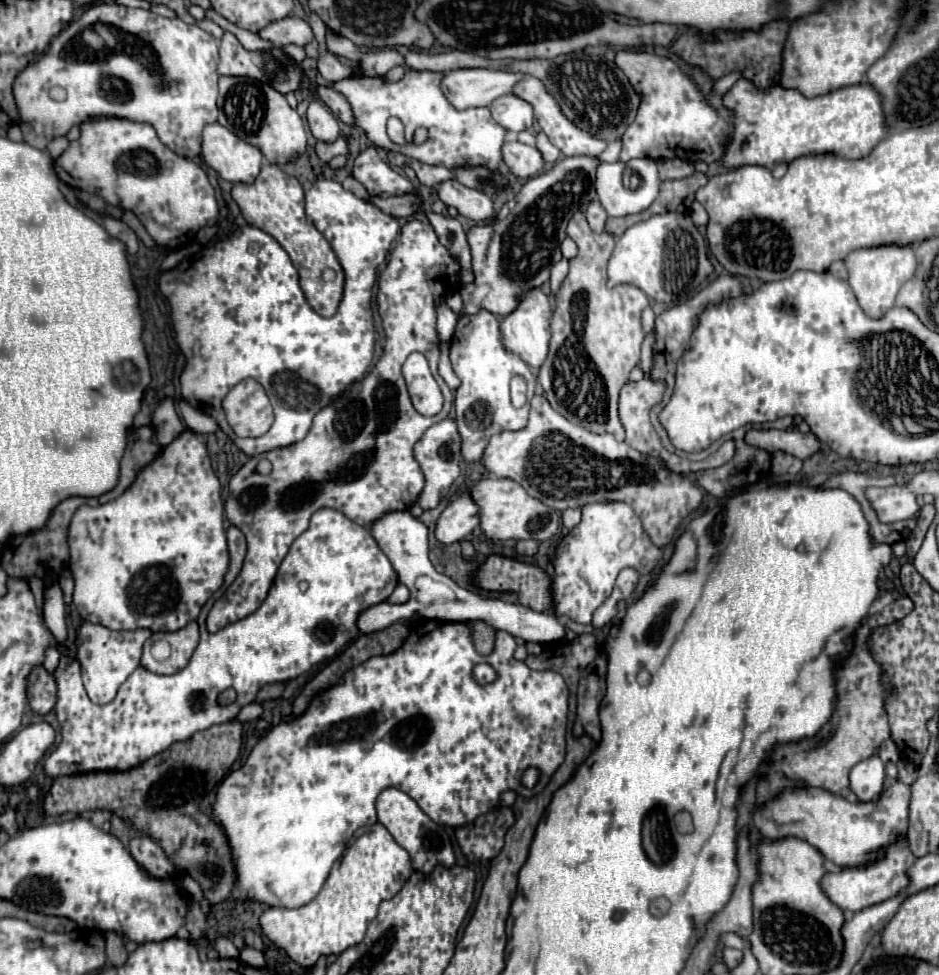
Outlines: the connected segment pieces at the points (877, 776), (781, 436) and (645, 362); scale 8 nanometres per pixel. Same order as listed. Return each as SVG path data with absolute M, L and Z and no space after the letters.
M871 756L853 768L849 778L851 778L851 792L857 796L857 800L871 802L883 790L885 764L881 762L879 756Z
M751 428L745 434L745 442L749 446L763 448L769 454L781 450L801 460L807 460L811 454L815 454L821 448L821 442L811 432L803 434L799 430L755 430Z
M647 334L643 348L641 348L641 370L645 374L649 374L651 368L653 368L653 342L655 342L655 336Z

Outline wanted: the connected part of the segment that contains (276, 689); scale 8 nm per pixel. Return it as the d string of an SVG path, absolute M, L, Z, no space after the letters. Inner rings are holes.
M267 684L265 688L261 688L261 692L257 694L255 702L267 702L267 700L275 700L281 696L285 684Z

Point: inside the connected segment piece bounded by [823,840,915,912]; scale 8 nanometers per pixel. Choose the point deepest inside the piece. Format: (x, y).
(853, 889)

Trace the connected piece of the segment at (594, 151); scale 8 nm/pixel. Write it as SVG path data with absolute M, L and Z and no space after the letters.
M523 76L523 78L521 78L521 84L517 84L517 88L513 88L513 94L533 106L535 120L537 120L539 128L547 134L547 138L551 140L551 144L557 146L565 156L597 156L597 154L601 154L601 152L605 150L607 142L597 140L597 138L593 138L591 134L583 132L581 128L577 128L573 122L569 122L569 120L561 114L561 110L559 110L555 98L545 90L545 86L543 86L537 78L533 78L533 76Z

